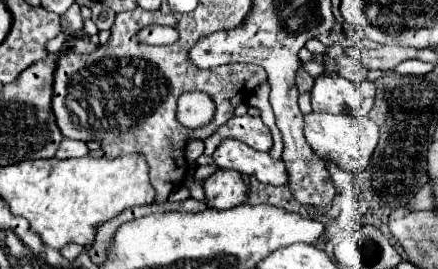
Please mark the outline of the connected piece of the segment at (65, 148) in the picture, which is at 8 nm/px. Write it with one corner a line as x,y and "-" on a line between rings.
61,139
61,145
59,145
59,149
57,149
57,153
55,153
55,157
57,159
71,159
71,157
83,157
83,155
87,155
87,143
83,143
83,141
75,141
75,139

